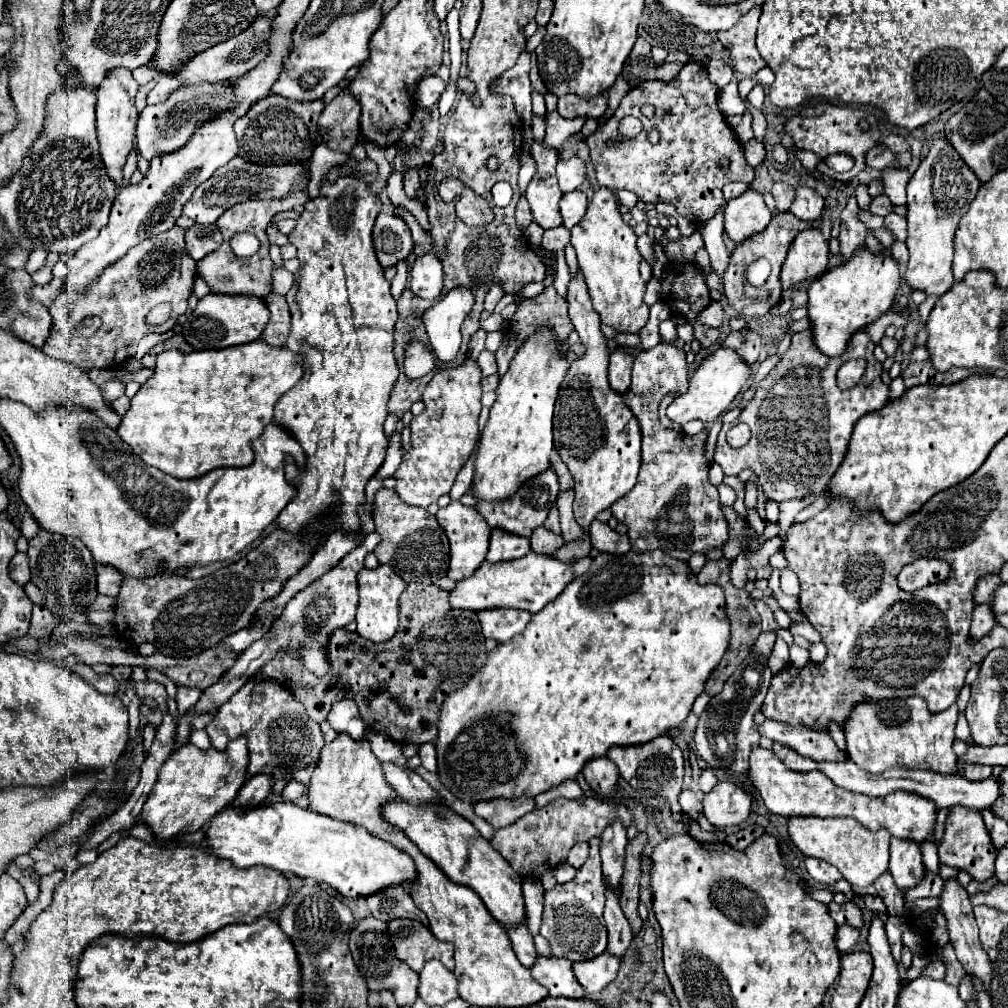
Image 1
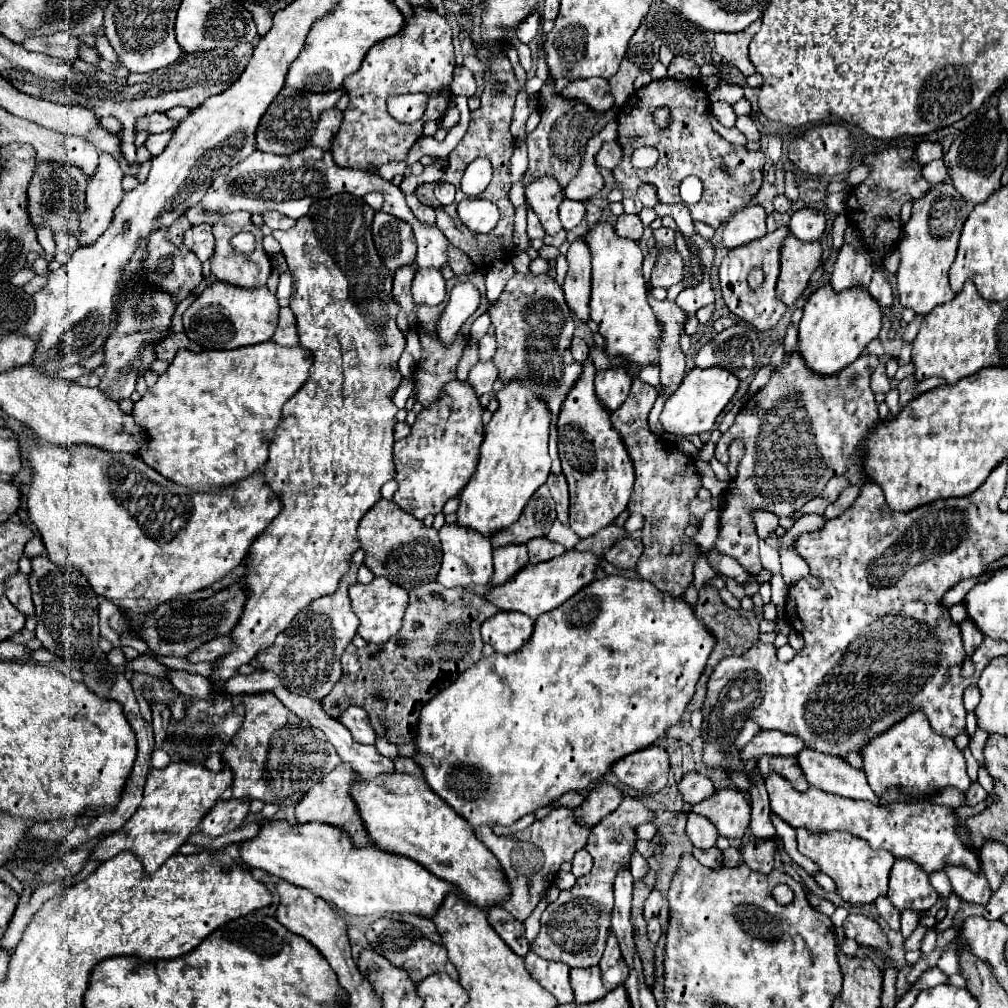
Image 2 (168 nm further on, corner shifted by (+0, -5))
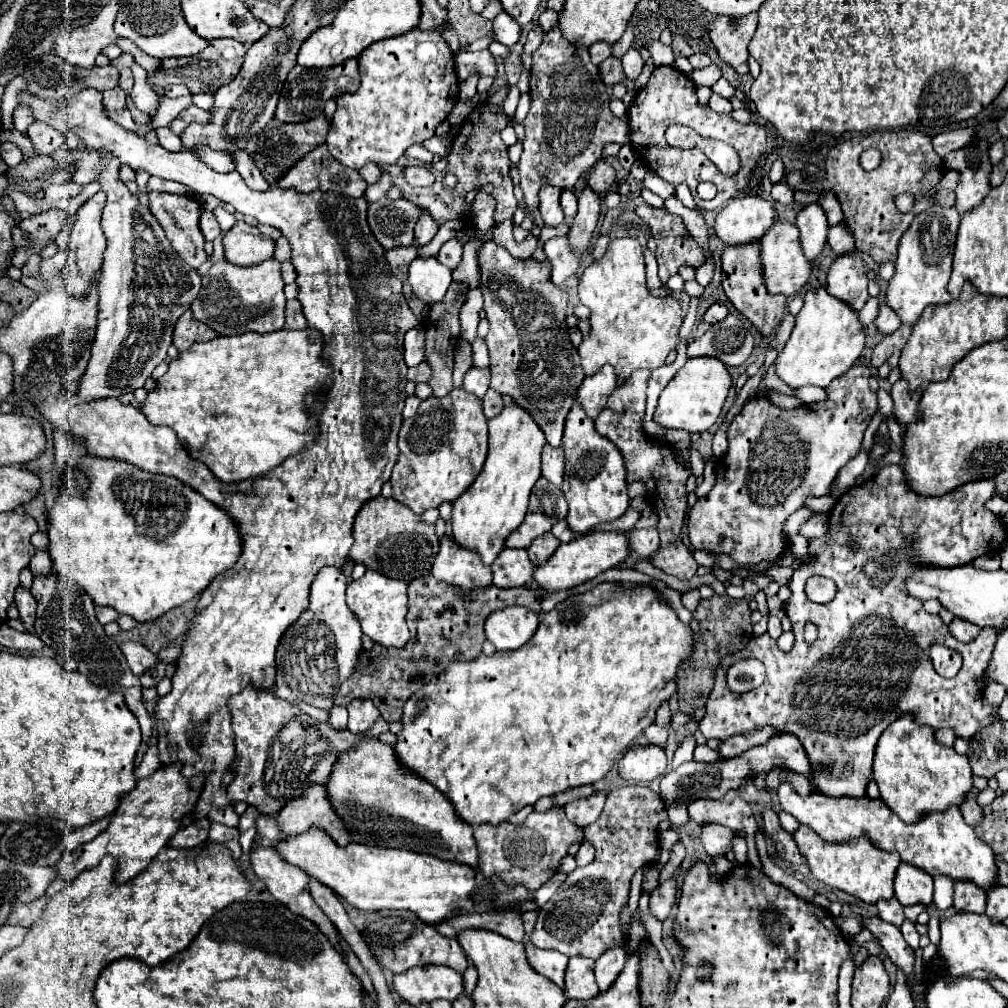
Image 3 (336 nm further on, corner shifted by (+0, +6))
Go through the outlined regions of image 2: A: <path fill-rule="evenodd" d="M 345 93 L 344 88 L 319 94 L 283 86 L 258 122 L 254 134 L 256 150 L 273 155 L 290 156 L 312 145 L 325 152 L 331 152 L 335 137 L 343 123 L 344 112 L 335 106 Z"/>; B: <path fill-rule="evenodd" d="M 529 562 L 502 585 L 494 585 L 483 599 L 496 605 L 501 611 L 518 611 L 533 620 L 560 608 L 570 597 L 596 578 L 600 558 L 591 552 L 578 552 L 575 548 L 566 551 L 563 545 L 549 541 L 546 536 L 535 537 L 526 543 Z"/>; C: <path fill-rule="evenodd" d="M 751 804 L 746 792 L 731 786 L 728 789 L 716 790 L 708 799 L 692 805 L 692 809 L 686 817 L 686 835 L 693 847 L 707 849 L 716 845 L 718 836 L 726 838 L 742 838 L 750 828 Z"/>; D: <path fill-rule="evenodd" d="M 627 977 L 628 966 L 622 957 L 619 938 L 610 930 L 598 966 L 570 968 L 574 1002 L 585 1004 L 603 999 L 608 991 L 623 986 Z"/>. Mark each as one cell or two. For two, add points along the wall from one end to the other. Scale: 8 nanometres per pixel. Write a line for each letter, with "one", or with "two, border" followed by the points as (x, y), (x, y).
A: two, border (334, 107), (326, 109), (319, 116), (310, 138), (311, 144)
B: two, border (566, 552), (548, 560), (529, 562)
C: two, border (692, 812), (702, 814), (719, 835)
D: two, border (597, 966), (600, 968), (602, 982), (608, 990)

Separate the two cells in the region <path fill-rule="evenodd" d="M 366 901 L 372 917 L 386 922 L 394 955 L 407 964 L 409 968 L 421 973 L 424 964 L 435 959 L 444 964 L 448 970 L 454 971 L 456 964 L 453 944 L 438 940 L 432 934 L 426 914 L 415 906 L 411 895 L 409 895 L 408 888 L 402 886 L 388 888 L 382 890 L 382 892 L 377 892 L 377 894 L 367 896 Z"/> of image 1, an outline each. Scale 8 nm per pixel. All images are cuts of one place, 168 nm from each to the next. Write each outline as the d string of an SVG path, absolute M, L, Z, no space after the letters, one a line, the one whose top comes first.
M396 886L382 890L367 896L366 901L372 917L378 920L389 922L393 919L411 919L430 927L426 914L415 906L406 887Z
M393 919L386 924L394 955L413 971L421 973L424 964L434 959L454 971L453 944L438 940L430 927L411 919Z

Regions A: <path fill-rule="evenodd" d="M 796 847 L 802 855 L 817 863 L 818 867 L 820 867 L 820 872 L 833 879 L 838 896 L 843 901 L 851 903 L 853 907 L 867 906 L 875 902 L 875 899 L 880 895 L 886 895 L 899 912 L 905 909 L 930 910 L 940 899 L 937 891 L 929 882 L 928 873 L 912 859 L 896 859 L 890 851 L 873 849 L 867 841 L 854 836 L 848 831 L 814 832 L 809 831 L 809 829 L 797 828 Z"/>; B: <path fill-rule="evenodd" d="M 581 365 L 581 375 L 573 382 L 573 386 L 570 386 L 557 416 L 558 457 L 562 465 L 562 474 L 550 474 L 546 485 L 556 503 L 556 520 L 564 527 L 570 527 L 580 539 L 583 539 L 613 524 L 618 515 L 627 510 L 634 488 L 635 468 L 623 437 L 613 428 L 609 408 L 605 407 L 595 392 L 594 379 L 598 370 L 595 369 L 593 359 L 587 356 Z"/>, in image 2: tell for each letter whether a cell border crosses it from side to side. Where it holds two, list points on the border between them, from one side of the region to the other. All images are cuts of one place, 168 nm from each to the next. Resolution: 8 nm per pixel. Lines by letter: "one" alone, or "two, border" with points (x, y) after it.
A: two, border (896, 859), (890, 868), (886, 894)
B: two, border (562, 473), (566, 480), (569, 494), (568, 523), (570, 526)

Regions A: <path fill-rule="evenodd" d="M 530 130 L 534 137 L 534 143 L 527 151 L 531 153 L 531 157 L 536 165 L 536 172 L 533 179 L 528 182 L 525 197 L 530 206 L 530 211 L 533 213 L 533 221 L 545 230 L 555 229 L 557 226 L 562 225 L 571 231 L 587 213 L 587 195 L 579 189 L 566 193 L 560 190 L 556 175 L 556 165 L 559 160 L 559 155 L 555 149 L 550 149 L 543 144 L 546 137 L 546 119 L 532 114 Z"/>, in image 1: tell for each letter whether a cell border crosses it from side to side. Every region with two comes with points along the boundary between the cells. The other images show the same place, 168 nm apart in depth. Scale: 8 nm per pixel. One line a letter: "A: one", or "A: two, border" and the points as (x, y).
A: two, border (563, 193), (558, 202), (562, 224)

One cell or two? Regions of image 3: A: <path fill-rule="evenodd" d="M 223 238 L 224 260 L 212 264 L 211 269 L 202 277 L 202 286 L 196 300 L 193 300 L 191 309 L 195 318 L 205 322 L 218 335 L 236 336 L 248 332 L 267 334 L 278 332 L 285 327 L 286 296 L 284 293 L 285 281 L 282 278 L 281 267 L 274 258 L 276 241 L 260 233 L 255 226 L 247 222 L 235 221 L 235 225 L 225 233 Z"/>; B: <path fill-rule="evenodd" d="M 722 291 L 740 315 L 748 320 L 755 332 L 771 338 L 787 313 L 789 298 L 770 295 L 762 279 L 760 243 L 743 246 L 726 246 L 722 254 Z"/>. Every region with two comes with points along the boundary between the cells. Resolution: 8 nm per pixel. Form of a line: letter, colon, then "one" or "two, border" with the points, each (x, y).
A: two, border (273, 257), (252, 265), (234, 264), (225, 259)
B: one

